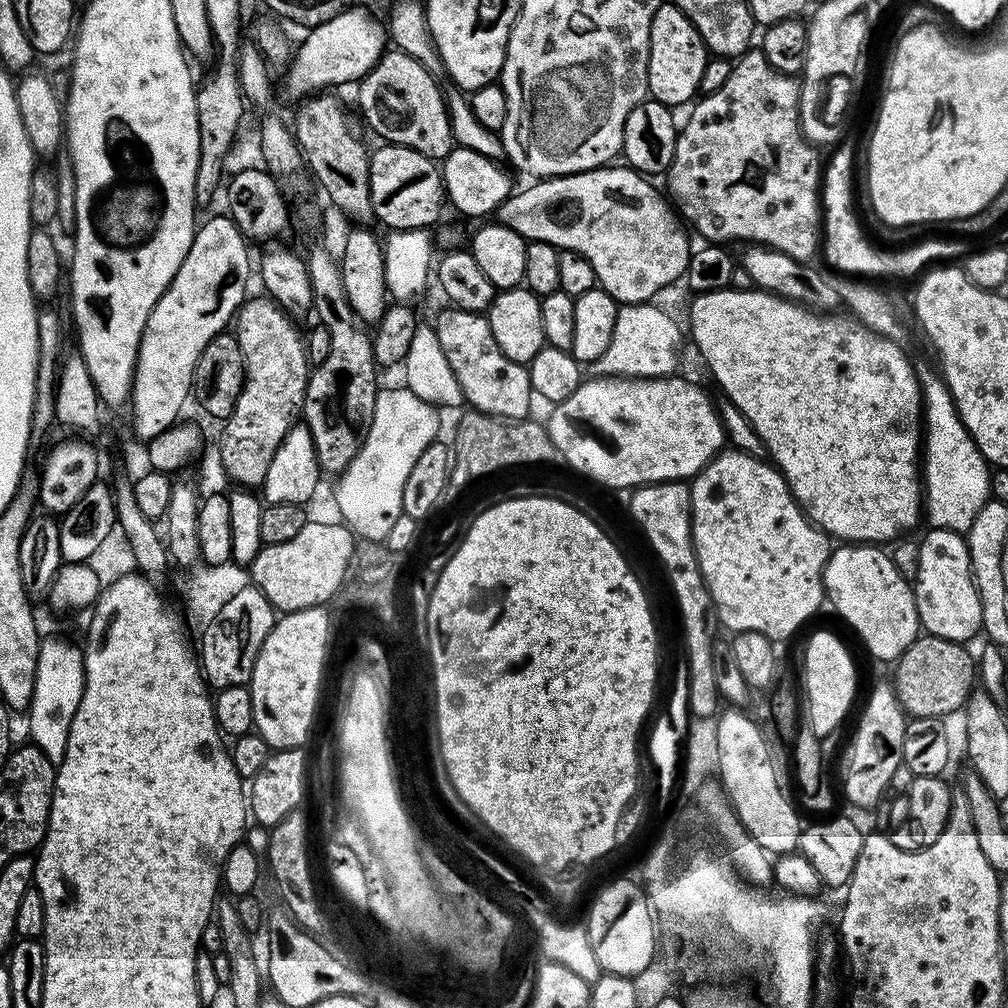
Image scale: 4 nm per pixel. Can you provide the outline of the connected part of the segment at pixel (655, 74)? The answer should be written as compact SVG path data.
M673 2L658 6L650 22L648 96L669 106L691 101L700 92L703 72L709 61L709 48L683 10Z

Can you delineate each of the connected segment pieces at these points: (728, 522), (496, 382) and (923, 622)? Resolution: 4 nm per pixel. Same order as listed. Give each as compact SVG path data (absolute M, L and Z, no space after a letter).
M721 450L705 468L696 473L691 481L692 489L692 545L696 547L696 560L700 563L702 578L706 582L708 592L712 596L712 608L720 615L720 620L729 628L729 633L756 631L758 634L767 636L772 642L784 640L792 636L826 600L824 590L824 567L830 555L830 537L828 533L820 531L800 509L799 504L792 496L788 483L784 476L767 459L759 460L761 457L756 454L749 454L739 450Z
M448 306L434 321L434 327L442 354L446 354L446 362L450 362L454 378L458 378L460 395L477 408L477 413L505 422L519 422L531 413L528 411L532 408L534 393L528 368L511 361L502 352L495 341L487 315Z
M932 528L924 536L920 544L920 553L916 556L916 580L914 576L914 591L916 594L916 609L920 619L920 627L929 636L937 636L943 640L953 640L964 644L977 635L981 635L982 602L976 589L976 580L972 577L972 559L968 553L968 541L961 533L952 532L949 528Z

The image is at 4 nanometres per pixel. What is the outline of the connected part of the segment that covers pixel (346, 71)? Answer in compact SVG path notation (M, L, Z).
M359 6L344 9L334 18L315 25L309 32L312 33L301 42L284 76L284 88L289 98L296 101L317 90L327 89L324 88L327 84L348 84L351 80L363 80L386 51L385 25L379 24L366 9Z

